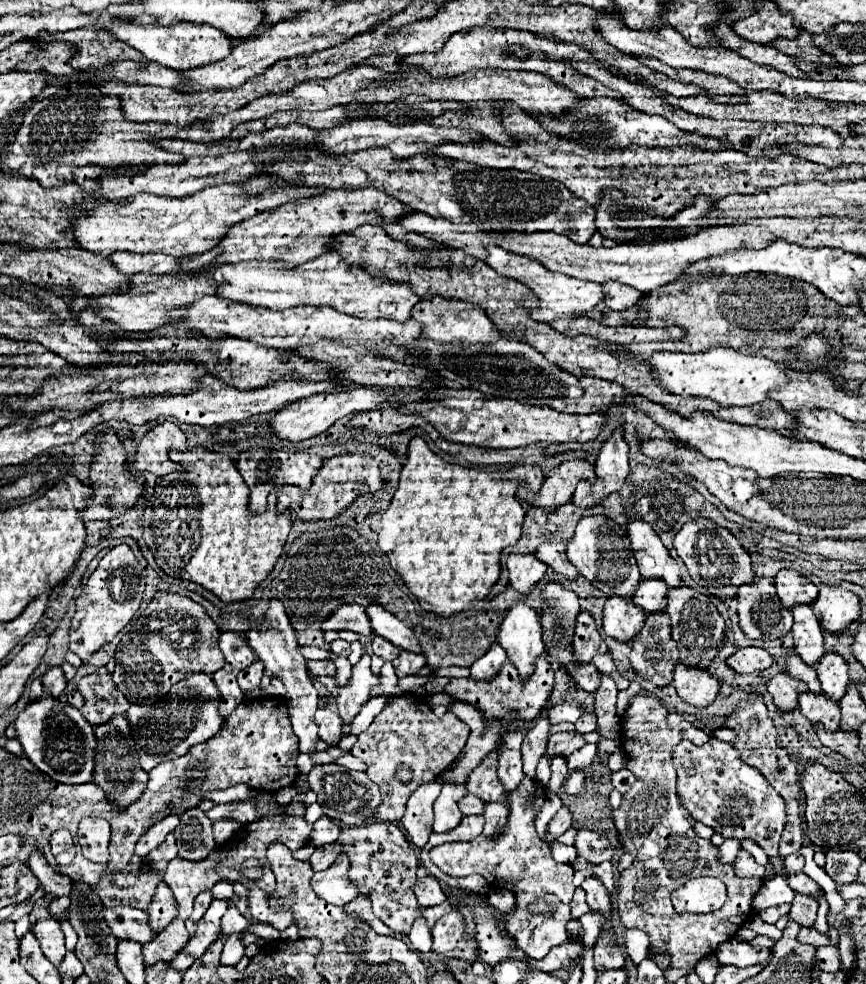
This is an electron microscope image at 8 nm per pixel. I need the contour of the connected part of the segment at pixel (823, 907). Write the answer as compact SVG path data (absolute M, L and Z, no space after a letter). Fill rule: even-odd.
M825 894L822 895L818 911L817 911L817 918L814 923L814 928L822 934L827 934L828 932L828 923L827 923L827 913L828 913L829 905L826 901Z

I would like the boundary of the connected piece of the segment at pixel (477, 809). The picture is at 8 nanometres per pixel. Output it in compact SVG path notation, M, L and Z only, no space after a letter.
M466 795L462 801L460 801L460 811L464 815L482 815L484 811L484 801L476 795Z

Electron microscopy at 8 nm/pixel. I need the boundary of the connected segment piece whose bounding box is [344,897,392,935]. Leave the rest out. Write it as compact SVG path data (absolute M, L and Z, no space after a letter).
M356 897L354 901L350 901L346 907L344 907L344 911L348 913L348 915L356 915L360 921L364 921L364 923L368 923L378 935L392 935L392 929L388 929L388 927L384 927L382 923L380 923L380 919L376 919L374 915L372 915L372 905L370 905L370 899L368 897Z

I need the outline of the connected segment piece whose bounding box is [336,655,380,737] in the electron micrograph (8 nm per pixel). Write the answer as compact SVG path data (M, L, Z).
M362 655L362 659L352 669L350 683L344 689L340 689L336 697L338 715L342 719L342 737L350 735L350 721L358 715L360 707L368 701L370 689L378 685L378 679L380 677L372 675L370 671L370 655Z

